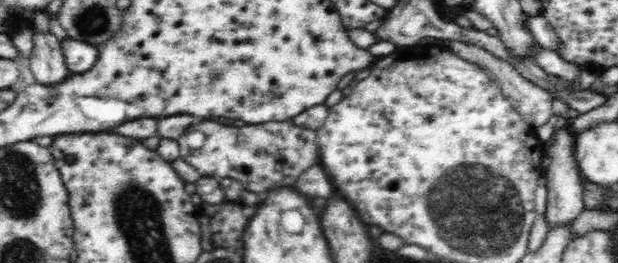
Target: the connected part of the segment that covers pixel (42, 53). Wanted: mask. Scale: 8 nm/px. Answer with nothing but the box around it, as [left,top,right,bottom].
[30,26,72,84]

